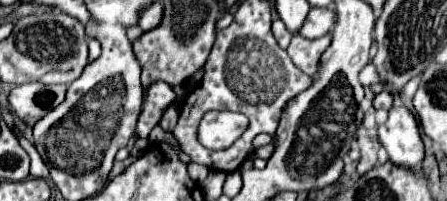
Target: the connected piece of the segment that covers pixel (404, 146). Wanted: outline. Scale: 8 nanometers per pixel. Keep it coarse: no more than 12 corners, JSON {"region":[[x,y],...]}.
{"region":[[392,107],[378,135],[394,165],[420,167],[424,145],[406,107]]}

